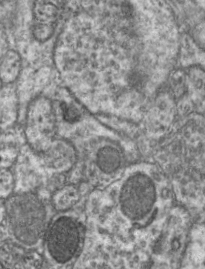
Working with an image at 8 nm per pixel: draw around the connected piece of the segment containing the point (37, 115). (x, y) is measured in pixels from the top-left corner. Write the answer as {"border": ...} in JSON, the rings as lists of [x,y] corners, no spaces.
{"border":[[[39,96],[30,102],[24,131],[34,151],[44,153],[50,147],[56,135],[55,116],[48,98]]]}

